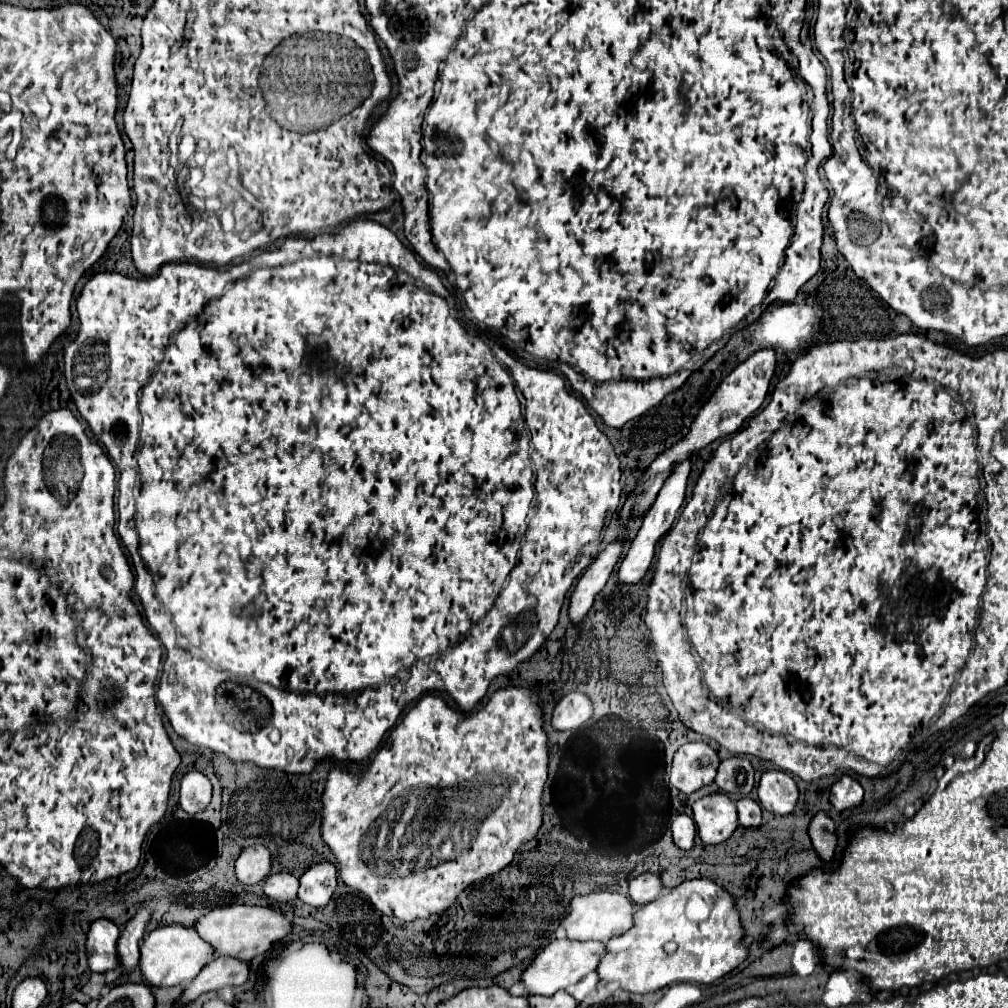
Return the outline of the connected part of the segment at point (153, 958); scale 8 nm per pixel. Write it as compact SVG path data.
M180 924L156 928L140 942L140 972L148 986L168 988L178 986L182 982L190 982L194 974L198 974L202 966L206 966L212 958L214 954L210 944L204 942L192 928Z

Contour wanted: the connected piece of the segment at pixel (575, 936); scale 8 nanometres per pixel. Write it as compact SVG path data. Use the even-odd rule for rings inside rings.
M592 892L592 894L586 894L586 896L574 896L570 900L568 912L562 918L560 926L566 930L566 936L570 940L598 940L598 942L608 942L612 936L620 936L620 934L624 934L632 926L634 908L636 906L624 894Z

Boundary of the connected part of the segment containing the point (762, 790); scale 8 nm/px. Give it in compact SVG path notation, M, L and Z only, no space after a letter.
M768 770L758 782L758 800L772 814L790 814L798 800L794 778L784 770Z

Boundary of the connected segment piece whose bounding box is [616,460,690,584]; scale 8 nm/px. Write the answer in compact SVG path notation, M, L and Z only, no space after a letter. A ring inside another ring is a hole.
M684 460L682 464L676 464L670 478L664 482L656 502L652 504L652 508L646 512L644 520L642 520L642 526L638 530L638 534L634 536L634 540L630 542L630 548L622 560L622 564L618 566L618 572L616 572L616 578L618 578L618 584L636 584L644 578L646 570L650 568L652 564L652 558L654 558L654 552L656 552L656 544L658 540L670 530L674 518L676 518L676 512L680 510L682 502L684 502L684 492L686 492L686 480L688 480L688 474L690 474L690 462Z

